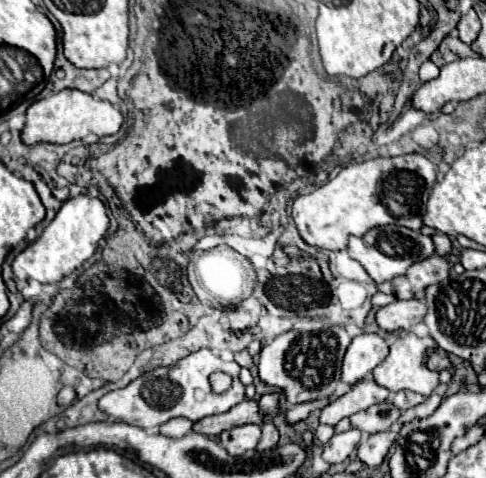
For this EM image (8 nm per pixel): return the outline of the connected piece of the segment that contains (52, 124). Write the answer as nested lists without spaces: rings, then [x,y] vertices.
[[[62,90],[48,98],[42,98],[26,110],[26,126],[22,130],[22,142],[26,146],[34,146],[40,142],[52,144],[68,144],[72,140],[82,140],[88,134],[110,136],[116,134],[122,126],[122,114],[106,100],[98,100],[92,94],[80,90]]]

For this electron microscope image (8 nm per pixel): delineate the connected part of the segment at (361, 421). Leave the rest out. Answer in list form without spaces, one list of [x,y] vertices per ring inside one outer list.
[[[390,400],[374,404],[362,412],[356,412],[350,416],[350,422],[354,428],[362,432],[382,432],[382,430],[392,430],[398,416],[402,414],[400,408],[396,408]]]

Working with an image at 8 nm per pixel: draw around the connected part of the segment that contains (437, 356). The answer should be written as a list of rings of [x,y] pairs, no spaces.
[[[434,352],[434,354],[430,354],[430,358],[428,358],[428,368],[430,368],[430,370],[440,372],[440,370],[450,368],[450,366],[452,366],[450,358],[448,358],[446,354],[442,354],[442,352]]]

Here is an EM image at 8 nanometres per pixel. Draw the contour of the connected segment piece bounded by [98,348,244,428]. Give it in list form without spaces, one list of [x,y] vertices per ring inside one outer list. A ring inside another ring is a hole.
[[[200,348],[200,350],[184,356],[182,360],[178,360],[172,366],[156,368],[152,372],[138,376],[126,388],[108,392],[106,396],[100,398],[98,406],[106,414],[110,414],[118,420],[124,420],[132,426],[140,426],[140,428],[162,426],[164,422],[178,418],[178,416],[198,422],[198,420],[212,416],[212,414],[224,414],[232,406],[236,406],[244,400],[244,384],[240,382],[238,374],[240,374],[240,366],[236,362],[224,362],[222,358],[214,356],[208,348]],[[216,370],[232,376],[232,388],[226,394],[214,394],[210,388],[208,376]]]

